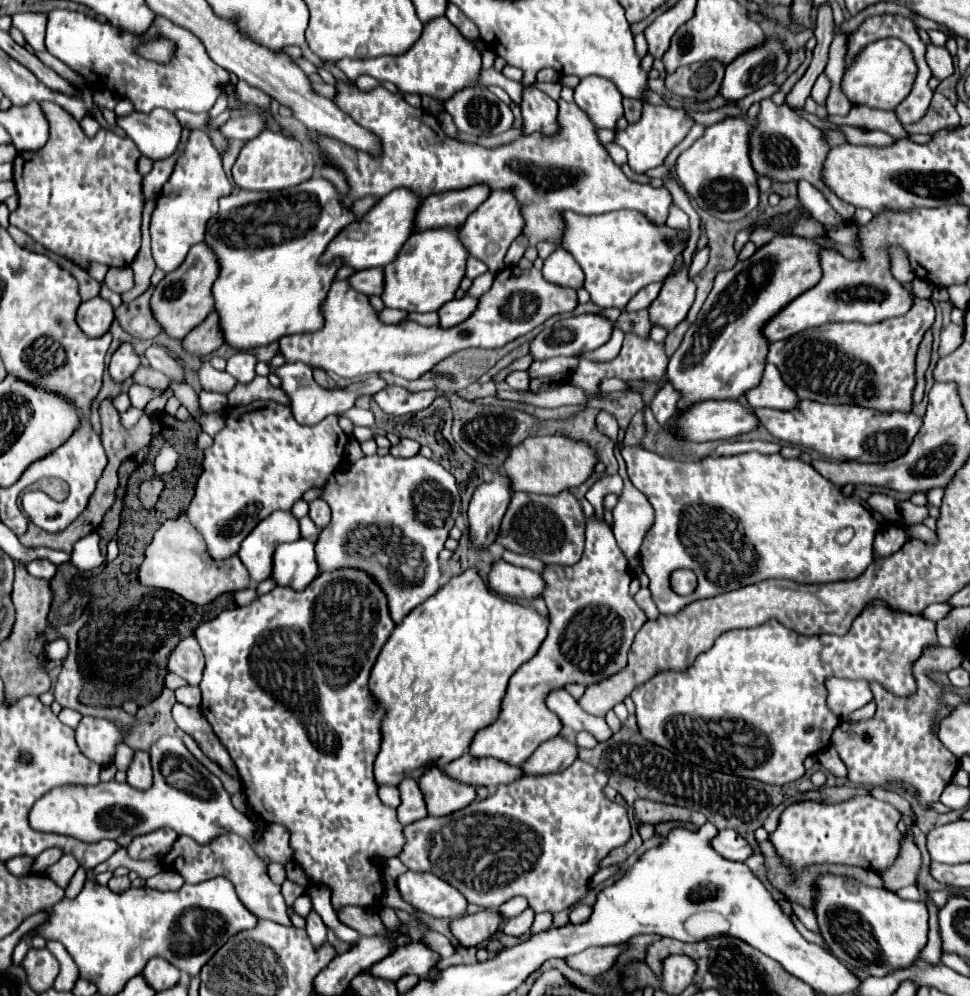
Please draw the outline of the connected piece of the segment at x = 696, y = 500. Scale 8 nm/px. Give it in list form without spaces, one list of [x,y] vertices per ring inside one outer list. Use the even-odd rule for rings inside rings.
[[[624,447],[622,457],[632,485],[646,495],[654,509],[654,523],[640,547],[640,561],[650,579],[648,589],[660,613],[678,613],[692,601],[716,597],[770,577],[800,583],[854,579],[874,559],[874,535],[882,525],[880,519],[858,495],[844,497],[840,489],[810,463],[786,459],[780,453],[762,455],[756,451],[730,457],[704,457],[700,461],[678,461],[642,447]]]

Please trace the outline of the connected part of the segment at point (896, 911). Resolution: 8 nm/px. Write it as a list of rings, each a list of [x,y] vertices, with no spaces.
[[[820,877],[814,913],[832,953],[848,969],[862,969],[874,977],[910,967],[928,941],[928,907],[924,901],[900,901],[888,889],[864,887],[846,877]]]

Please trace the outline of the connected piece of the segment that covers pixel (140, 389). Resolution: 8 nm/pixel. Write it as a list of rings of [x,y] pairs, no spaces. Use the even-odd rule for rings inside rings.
[[[134,383],[129,391],[128,395],[131,401],[131,405],[135,407],[143,407],[152,399],[161,396],[164,390],[151,389],[147,386]]]

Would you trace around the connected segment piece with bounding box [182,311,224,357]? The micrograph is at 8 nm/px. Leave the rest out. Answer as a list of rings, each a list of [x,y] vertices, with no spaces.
[[[212,311],[198,327],[194,327],[184,339],[182,339],[182,347],[184,351],[192,353],[192,355],[198,355],[198,357],[204,357],[204,355],[210,355],[214,353],[224,341],[220,339],[220,331],[216,327],[216,313]]]

